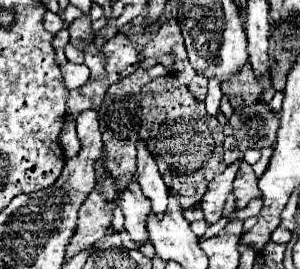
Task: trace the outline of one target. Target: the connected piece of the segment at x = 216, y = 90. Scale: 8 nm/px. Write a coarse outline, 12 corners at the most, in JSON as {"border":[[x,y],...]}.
{"border":[[209,78],[209,94],[205,100],[209,114],[217,114],[221,82]]}

